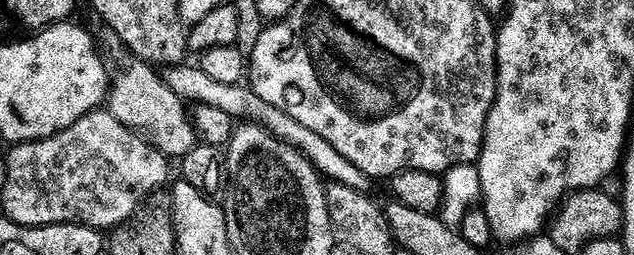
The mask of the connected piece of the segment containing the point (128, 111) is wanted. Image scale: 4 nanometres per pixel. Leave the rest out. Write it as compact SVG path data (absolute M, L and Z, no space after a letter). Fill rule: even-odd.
M134 62L119 73L114 73L109 84L109 111L127 125L140 133L148 132L154 143L166 153L186 154L197 143L197 133L192 113L187 112L184 97L172 85L167 85L158 76L156 69L147 62ZM155 71L155 72L154 72Z

